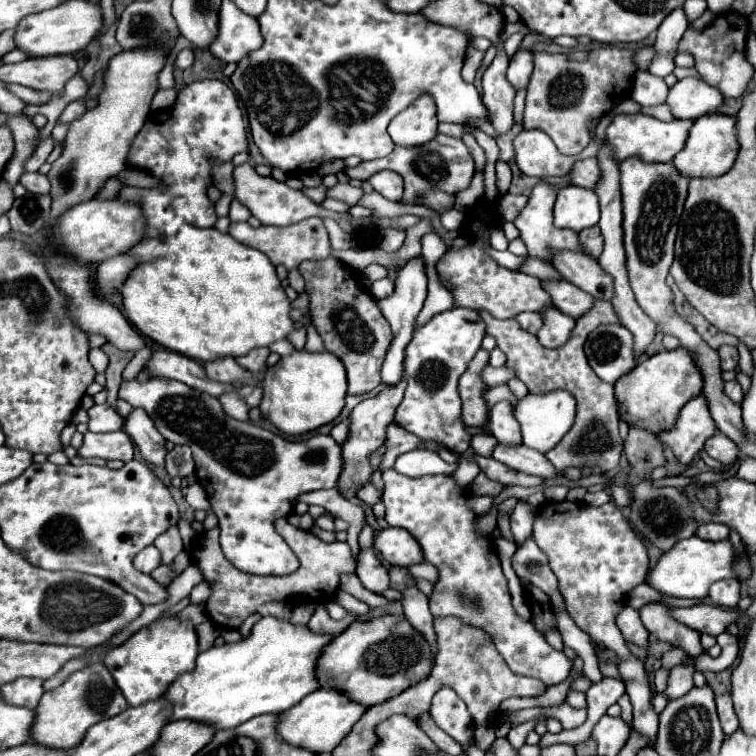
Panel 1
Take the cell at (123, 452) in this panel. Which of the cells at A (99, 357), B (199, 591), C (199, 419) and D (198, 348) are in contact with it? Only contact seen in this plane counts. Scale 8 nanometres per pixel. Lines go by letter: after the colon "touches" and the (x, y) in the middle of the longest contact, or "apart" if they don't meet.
A: apart
B: apart
C: apart
D: apart

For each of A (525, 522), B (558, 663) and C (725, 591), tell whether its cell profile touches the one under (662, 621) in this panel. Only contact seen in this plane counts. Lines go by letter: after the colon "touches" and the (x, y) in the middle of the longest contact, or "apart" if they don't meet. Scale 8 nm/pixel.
A: apart
B: apart
C: apart

